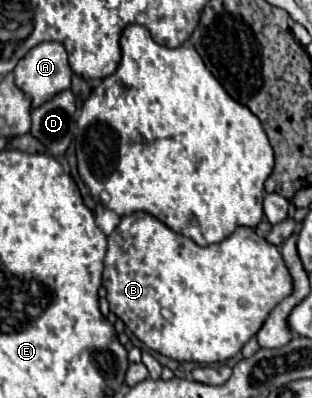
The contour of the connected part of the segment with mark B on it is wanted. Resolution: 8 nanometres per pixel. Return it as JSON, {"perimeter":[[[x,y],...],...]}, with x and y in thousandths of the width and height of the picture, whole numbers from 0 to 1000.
{"perimeter":[[[436,530],[410,545],[391,545],[385,565],[365,575],[365,585],[346,595],[346,631],[340,631],[340,651],[333,651],[333,721],[346,731],[340,751],[353,761],[353,781],[397,807],[397,817],[462,862],[474,867],[487,882],[506,882],[545,902],[564,907],[628,907],[628,912],[699,912],[699,907],[724,907],[737,897],[750,897],[821,837],[827,827],[846,817],[853,796],[865,791],[872,771],[885,771],[885,761],[897,761],[897,751],[923,746],[936,736],[936,696],[923,686],[923,671],[891,631],[885,616],[859,611],[840,590],[821,585],[821,575],[808,570],[763,570],[744,590],[731,590],[718,606],[667,616],[667,621],[635,621],[615,601],[571,590],[558,580],[545,580],[519,555],[506,555],[500,545],[487,545],[481,535],[462,530]]]}

